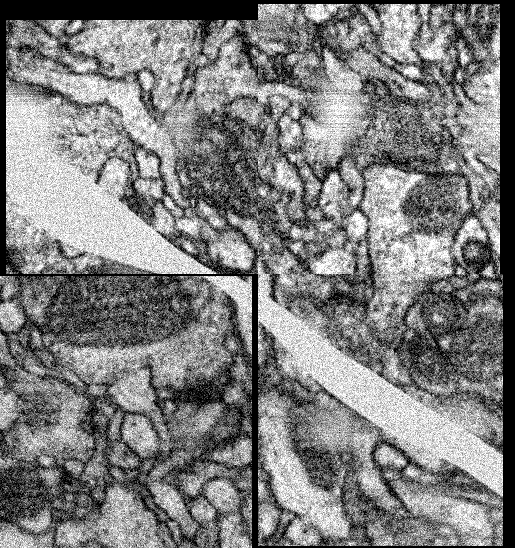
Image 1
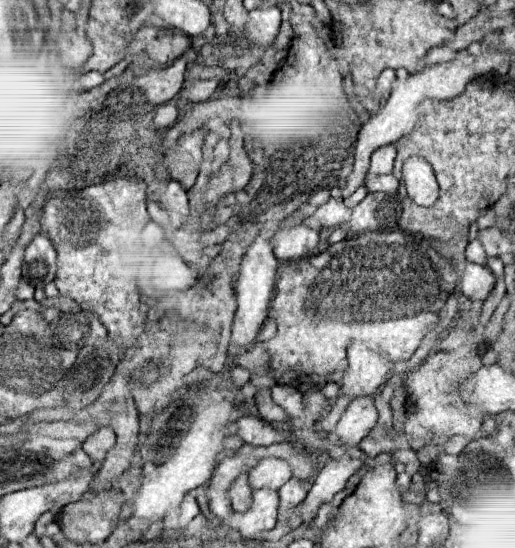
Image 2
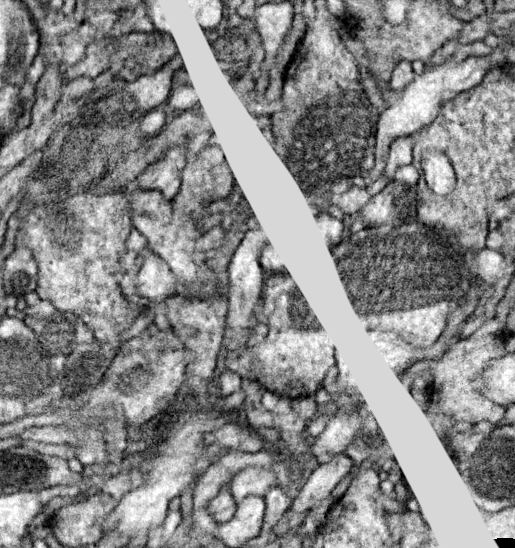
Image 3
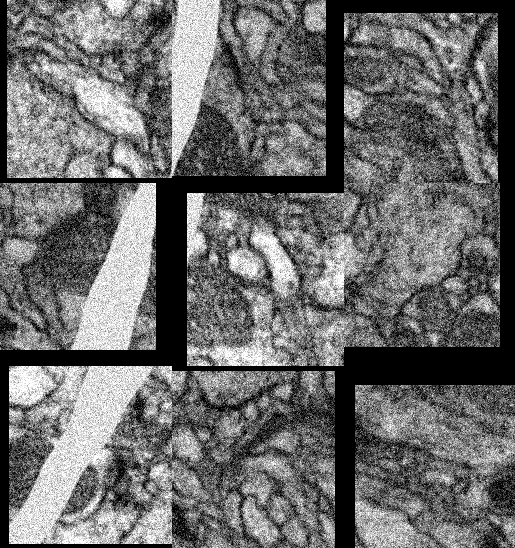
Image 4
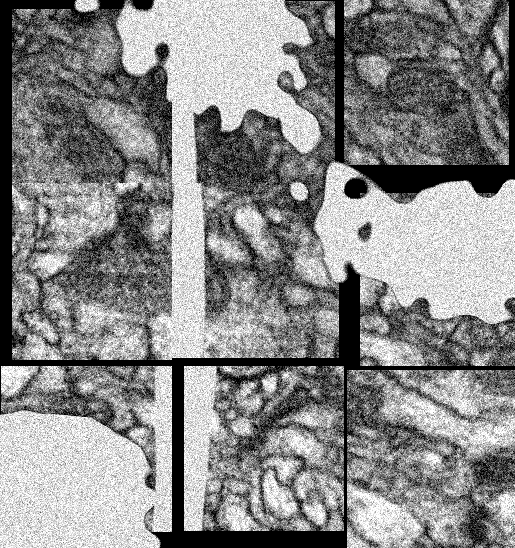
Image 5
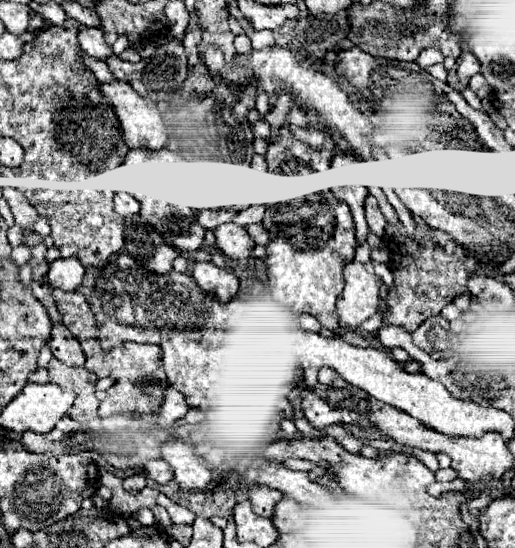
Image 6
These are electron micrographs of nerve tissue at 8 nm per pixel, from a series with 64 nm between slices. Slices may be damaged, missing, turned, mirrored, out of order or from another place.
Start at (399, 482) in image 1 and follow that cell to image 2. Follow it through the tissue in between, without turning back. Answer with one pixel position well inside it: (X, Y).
(18, 512)

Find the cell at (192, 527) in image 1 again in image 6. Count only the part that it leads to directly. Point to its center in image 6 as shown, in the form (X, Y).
(159, 471)

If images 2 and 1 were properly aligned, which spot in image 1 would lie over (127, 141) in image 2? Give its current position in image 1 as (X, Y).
(381, 131)

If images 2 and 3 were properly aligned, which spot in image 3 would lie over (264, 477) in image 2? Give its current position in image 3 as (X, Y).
(249, 485)

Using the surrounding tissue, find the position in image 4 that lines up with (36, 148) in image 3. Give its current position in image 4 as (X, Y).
(468, 161)

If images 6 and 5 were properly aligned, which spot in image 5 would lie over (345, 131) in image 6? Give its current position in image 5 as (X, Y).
(364, 128)

